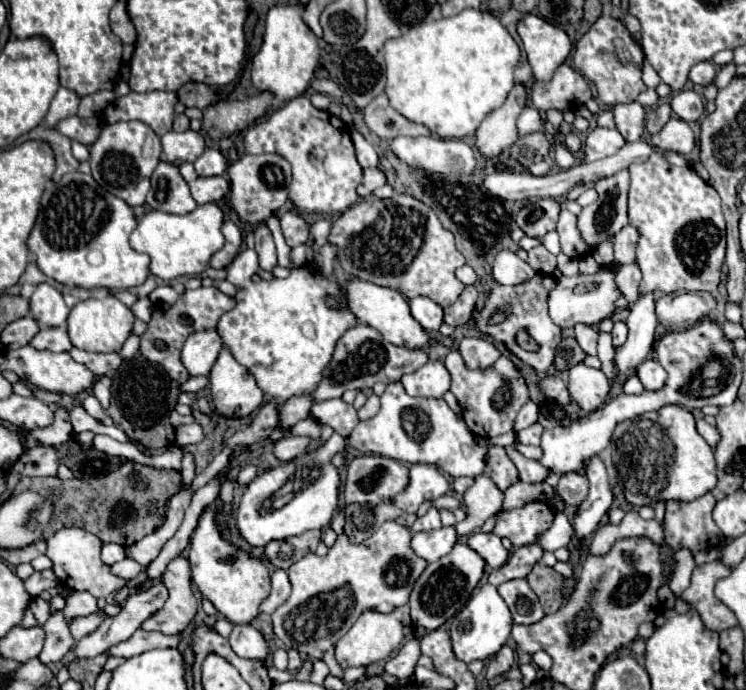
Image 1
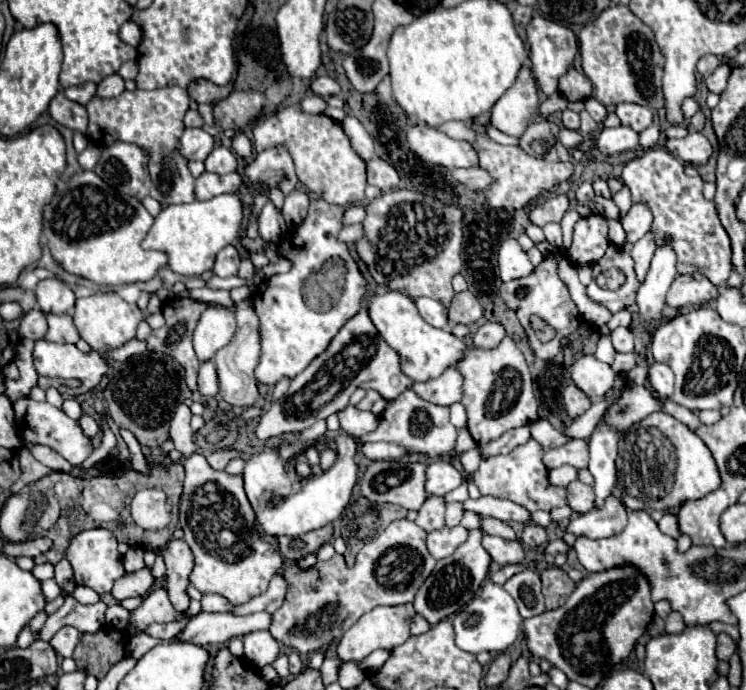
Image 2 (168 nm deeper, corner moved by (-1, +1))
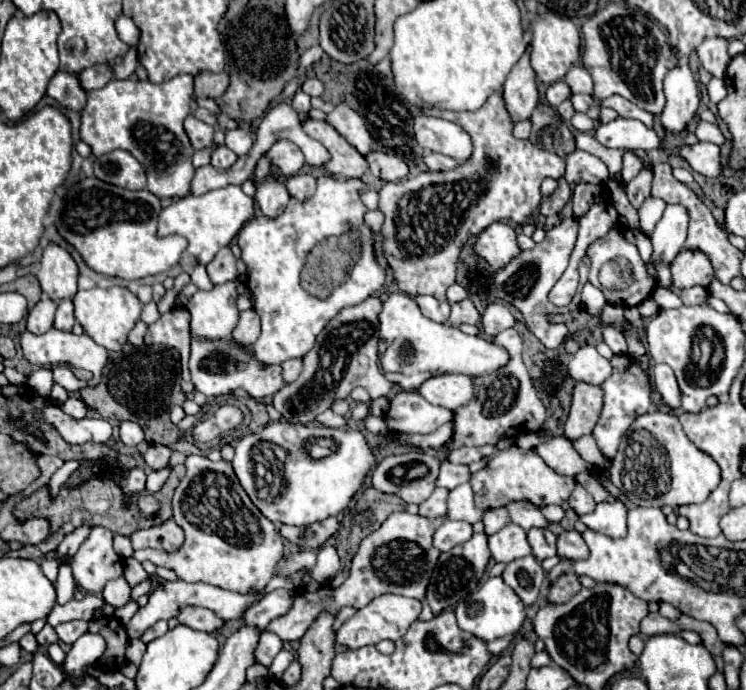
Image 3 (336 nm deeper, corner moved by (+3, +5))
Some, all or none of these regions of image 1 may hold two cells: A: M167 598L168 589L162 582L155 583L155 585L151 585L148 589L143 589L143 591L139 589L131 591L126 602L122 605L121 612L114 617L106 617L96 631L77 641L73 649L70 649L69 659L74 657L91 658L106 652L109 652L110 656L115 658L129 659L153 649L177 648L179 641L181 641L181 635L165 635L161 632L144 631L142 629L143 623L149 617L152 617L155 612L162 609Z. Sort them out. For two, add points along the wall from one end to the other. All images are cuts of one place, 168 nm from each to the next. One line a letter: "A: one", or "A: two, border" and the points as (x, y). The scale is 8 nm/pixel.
A: two, border (141, 628), (128, 639), (114, 644), (108, 651)

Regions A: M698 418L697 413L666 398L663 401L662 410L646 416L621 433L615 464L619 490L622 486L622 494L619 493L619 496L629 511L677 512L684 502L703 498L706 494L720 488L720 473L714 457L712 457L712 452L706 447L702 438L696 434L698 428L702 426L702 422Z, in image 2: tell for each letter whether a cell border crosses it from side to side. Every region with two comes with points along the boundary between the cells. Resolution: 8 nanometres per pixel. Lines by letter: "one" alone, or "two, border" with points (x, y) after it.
A: two, border (662, 409), (679, 419), (695, 431)

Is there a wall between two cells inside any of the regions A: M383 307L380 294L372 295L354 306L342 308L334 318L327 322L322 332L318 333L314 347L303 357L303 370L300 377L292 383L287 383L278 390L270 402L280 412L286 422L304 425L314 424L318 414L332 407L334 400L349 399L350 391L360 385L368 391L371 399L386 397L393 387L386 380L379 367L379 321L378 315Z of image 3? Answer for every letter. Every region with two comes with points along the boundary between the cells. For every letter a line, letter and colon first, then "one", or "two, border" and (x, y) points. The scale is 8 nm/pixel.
A: one

